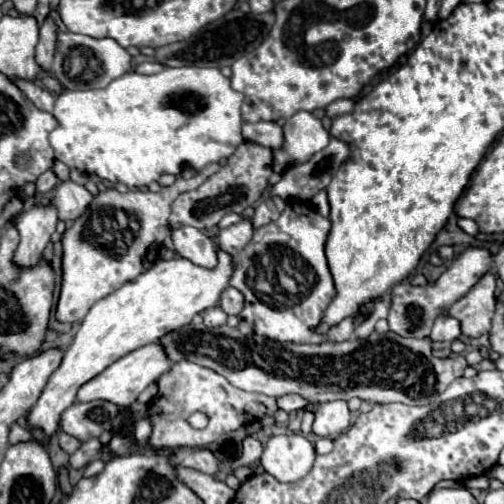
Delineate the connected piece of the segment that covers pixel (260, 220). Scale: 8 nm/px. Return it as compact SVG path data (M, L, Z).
M261 201L255 207L255 213L253 213L253 225L255 225L255 229L261 227L261 225L265 225L265 223L269 223L271 219L273 219L273 211L267 207L265 201Z

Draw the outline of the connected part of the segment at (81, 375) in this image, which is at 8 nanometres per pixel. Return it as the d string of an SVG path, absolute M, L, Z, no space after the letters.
M219 245L217 249L217 265L213 269L205 269L201 265L193 265L185 257L161 259L151 265L137 281L129 281L97 301L85 319L81 321L77 335L71 347L65 351L61 365L49 377L39 401L29 411L29 423L33 427L41 427L47 435L55 433L59 427L61 413L75 403L77 389L107 369L111 363L121 359L123 355L159 341L169 331L177 331L183 325L191 323L191 319L219 303L221 293L229 285L229 277L233 275L231 255L225 253Z

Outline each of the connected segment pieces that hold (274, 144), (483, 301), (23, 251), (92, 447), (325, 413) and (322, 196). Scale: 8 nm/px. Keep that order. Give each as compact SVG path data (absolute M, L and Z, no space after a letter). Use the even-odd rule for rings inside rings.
M259 121L259 123L243 123L243 137L245 141L253 141L271 149L279 149L285 141L283 127L273 121Z
M487 273L481 281L461 299L449 307L449 315L461 321L465 337L481 337L491 329L495 313L495 277Z
M53 199L49 201L49 205L33 205L29 211L21 215L19 221L17 231L21 235L21 243L15 251L13 261L19 267L31 267L41 259L45 245L55 233L57 209Z
M99 439L81 443L81 447L71 455L71 467L75 467L75 469L83 469L89 461L93 461L93 459L99 455L101 447L103 447L103 443L101 443Z
M347 401L321 403L315 411L313 431L319 437L337 437L349 427L349 419L351 419L351 413L347 407Z
M321 191L313 197L313 203L315 203L315 209L323 215L323 217L329 217L329 201L327 201L327 191Z

